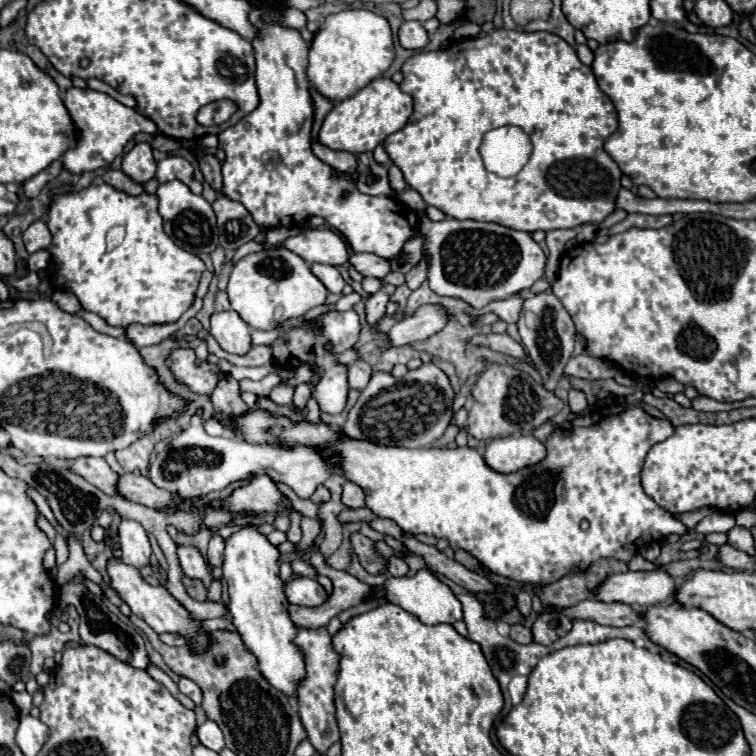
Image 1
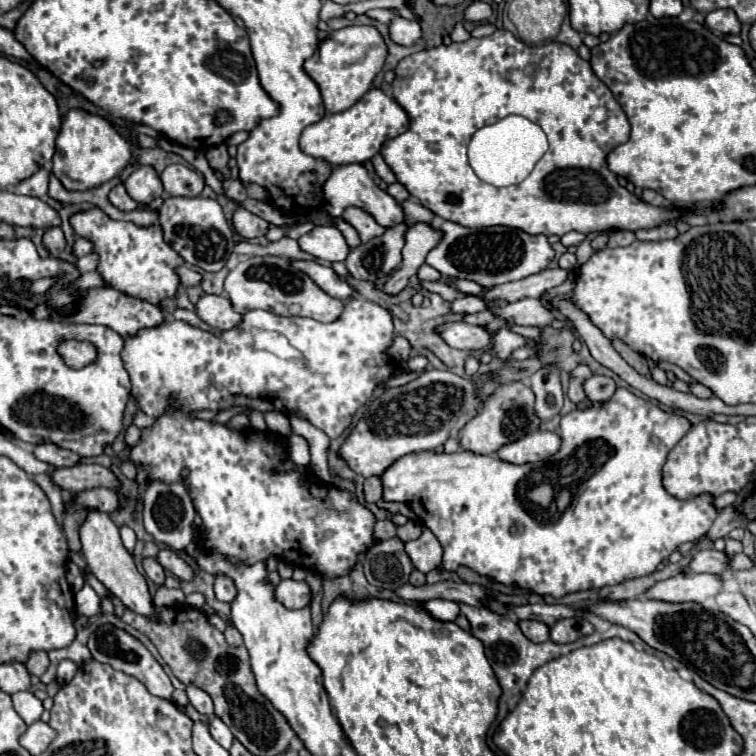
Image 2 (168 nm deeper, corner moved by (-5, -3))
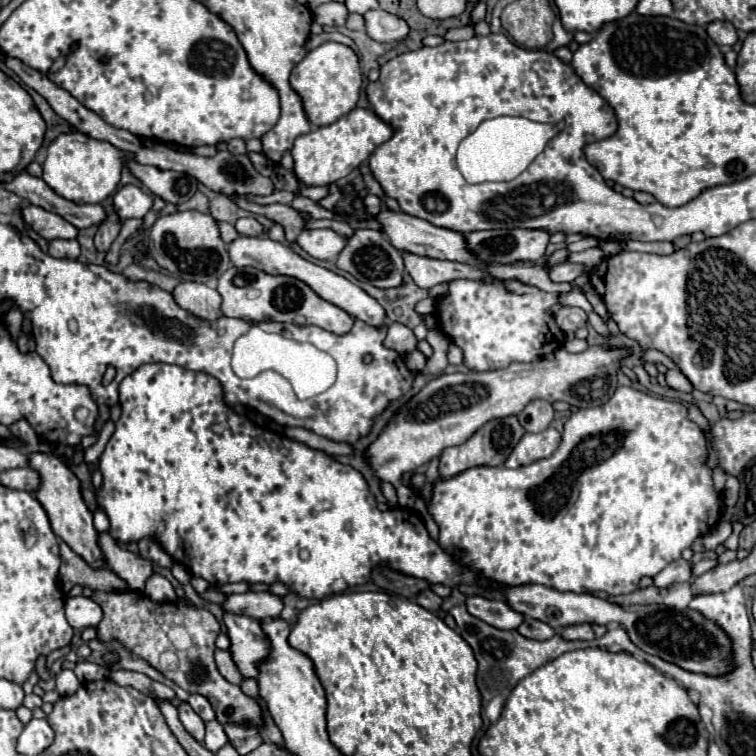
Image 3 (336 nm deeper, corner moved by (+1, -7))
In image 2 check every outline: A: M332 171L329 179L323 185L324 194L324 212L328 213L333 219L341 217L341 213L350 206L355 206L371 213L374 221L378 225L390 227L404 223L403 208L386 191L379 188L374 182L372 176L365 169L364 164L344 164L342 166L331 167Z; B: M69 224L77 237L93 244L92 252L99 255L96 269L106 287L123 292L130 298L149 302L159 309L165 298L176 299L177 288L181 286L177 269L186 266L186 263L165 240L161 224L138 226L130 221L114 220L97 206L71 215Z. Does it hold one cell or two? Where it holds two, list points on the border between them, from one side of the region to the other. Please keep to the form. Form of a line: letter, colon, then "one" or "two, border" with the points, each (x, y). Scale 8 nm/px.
A: one
B: one

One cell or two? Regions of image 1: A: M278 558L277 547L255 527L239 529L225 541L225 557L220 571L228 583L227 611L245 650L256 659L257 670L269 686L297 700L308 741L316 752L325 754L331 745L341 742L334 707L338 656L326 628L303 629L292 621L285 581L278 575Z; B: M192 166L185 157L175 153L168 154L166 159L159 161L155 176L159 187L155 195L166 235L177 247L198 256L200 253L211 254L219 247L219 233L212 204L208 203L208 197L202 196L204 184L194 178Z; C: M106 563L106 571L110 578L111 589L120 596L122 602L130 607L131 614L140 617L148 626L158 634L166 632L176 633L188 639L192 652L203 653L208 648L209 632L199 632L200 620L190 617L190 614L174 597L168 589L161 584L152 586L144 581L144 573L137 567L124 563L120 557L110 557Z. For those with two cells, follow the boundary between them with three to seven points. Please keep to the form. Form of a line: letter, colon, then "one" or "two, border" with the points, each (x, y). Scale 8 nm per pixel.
A: two, border (299, 627), (294, 641), (303, 652), (305, 676), (296, 687), (296, 698)
B: two, border (159, 184), (176, 179), (183, 182), (194, 193), (201, 194)
C: one

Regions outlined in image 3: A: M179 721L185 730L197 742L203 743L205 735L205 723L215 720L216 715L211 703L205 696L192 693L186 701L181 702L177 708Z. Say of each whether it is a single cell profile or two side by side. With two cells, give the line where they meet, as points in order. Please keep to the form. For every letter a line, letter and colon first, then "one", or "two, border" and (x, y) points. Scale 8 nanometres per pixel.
A: two, border (185, 701), (195, 712), (206, 722)

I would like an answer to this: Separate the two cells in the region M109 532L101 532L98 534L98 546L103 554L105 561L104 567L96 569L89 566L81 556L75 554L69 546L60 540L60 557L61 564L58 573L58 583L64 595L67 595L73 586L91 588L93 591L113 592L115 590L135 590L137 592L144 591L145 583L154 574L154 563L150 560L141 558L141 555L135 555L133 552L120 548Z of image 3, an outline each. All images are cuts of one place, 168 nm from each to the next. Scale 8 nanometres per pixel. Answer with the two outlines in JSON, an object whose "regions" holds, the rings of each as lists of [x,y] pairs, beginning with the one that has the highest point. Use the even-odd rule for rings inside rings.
{"regions":[[[[109,532],[98,534],[98,546],[105,561],[104,567],[115,572],[125,581],[128,589],[144,591],[145,583],[154,574],[154,563],[133,552],[120,548]]],[[[60,540],[61,564],[58,573],[58,583],[64,595],[67,595],[73,586],[91,588],[93,591],[113,592],[127,590],[127,584],[109,568],[96,569],[89,566],[81,556],[75,554],[69,546]]]]}

